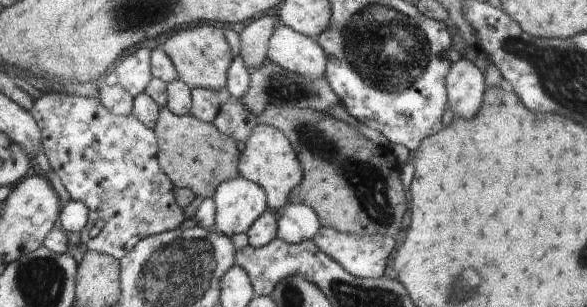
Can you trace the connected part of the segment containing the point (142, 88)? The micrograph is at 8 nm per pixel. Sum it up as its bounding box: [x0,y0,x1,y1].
[115,48,155,97]

